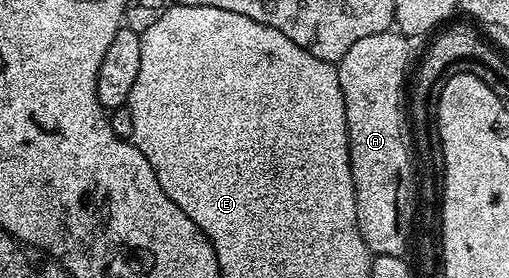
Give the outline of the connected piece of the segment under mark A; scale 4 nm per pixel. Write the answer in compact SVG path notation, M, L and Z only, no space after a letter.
M396 29L374 33L354 41L346 57L335 64L338 85L342 85L342 97L348 126L348 169L354 177L356 190L356 216L362 241L366 241L373 256L399 255L409 250L404 237L404 223L408 223L408 199L400 199L400 187L408 187L408 150L404 143L404 119L400 119L400 67L414 63L414 53L409 36Z

